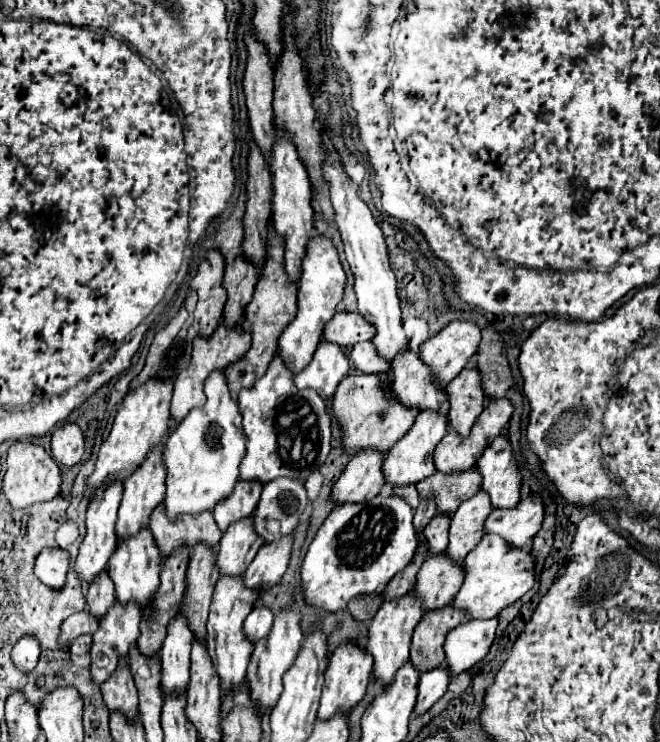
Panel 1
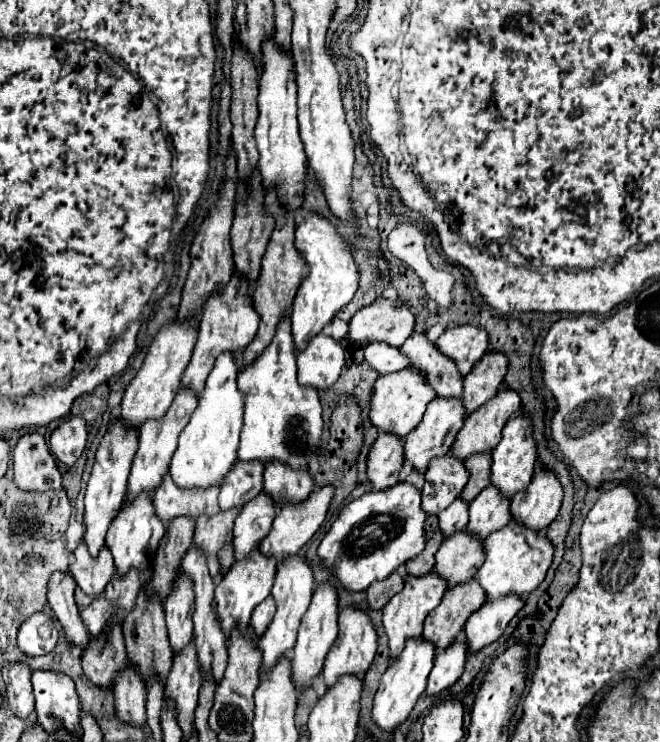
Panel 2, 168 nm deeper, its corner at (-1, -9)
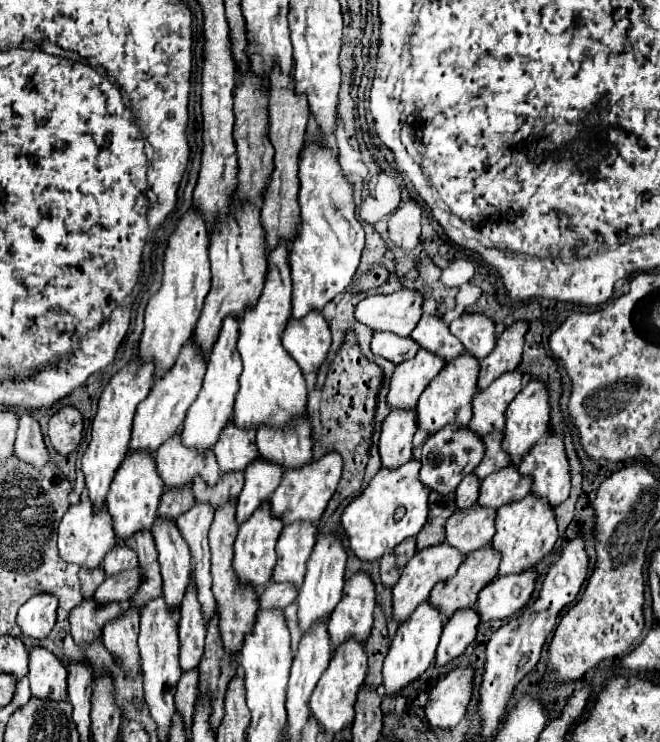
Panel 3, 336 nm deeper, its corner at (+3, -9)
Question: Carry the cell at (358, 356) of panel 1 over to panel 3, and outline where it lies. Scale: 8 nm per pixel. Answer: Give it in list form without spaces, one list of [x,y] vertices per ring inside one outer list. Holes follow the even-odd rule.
[[[375,332],[371,340],[371,352],[375,356],[383,356],[393,364],[401,364],[411,360],[417,354],[419,346],[411,338],[401,338],[391,332]]]

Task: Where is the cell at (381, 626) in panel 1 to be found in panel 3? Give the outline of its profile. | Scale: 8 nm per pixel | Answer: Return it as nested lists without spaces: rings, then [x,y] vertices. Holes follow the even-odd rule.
[[[445,542],[439,544],[439,546],[431,546],[431,548],[425,548],[421,552],[417,552],[407,562],[399,582],[393,586],[393,620],[397,624],[403,624],[405,620],[409,620],[409,616],[415,612],[415,608],[429,598],[429,592],[433,590],[433,586],[437,582],[445,582],[445,580],[455,576],[461,562],[463,562],[463,556]]]

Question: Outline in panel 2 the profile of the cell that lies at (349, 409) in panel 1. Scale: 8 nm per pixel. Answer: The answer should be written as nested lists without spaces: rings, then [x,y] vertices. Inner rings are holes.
[[[405,368],[403,372],[393,372],[381,376],[375,386],[373,386],[373,396],[371,396],[371,422],[381,430],[381,432],[393,432],[397,436],[407,436],[421,420],[425,414],[427,404],[435,398],[433,388],[421,376],[417,368]]]

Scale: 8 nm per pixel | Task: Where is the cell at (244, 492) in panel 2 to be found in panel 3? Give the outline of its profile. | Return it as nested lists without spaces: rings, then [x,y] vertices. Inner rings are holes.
[[[227,424],[225,432],[221,434],[219,442],[213,448],[221,474],[245,470],[253,460],[257,460],[257,444],[255,444],[255,430],[241,430],[235,424]]]

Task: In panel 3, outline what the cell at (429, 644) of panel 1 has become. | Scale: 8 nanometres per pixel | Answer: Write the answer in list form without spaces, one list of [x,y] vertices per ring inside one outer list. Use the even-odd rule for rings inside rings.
[[[491,546],[469,554],[451,580],[439,582],[433,588],[429,604],[433,604],[433,608],[439,608],[445,620],[451,618],[457,610],[473,608],[481,588],[485,588],[485,584],[495,578],[497,564],[497,552],[493,552]]]

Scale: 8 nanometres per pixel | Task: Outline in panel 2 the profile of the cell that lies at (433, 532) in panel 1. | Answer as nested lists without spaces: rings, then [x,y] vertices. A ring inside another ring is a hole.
[[[457,498],[451,506],[447,506],[443,512],[439,512],[439,528],[445,536],[461,530],[467,526],[469,520],[469,502]]]

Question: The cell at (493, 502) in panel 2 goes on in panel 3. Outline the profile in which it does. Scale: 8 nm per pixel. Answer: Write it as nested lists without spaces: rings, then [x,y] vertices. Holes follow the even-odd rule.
[[[507,466],[499,472],[493,472],[481,482],[477,504],[483,508],[501,508],[513,500],[521,500],[529,494],[529,478],[521,478],[515,466]]]

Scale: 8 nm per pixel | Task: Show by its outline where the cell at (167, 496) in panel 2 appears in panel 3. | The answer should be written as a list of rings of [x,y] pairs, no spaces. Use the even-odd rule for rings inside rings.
[[[175,434],[155,452],[155,464],[165,488],[191,486],[195,476],[205,480],[205,484],[217,484],[219,480],[215,454],[207,452],[205,456],[199,456],[181,444],[179,434]]]

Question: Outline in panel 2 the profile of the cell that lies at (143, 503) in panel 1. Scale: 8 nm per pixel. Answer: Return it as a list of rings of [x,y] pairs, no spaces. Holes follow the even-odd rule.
[[[181,386],[171,408],[165,412],[163,418],[153,418],[153,420],[147,420],[145,424],[141,424],[139,428],[139,448],[135,452],[135,458],[133,458],[133,466],[131,466],[131,476],[129,476],[129,498],[131,496],[137,496],[139,492],[147,490],[147,492],[153,492],[163,476],[169,472],[169,464],[171,464],[171,458],[173,458],[173,452],[177,448],[177,438],[181,434],[181,430],[187,426],[193,410],[197,408],[199,404],[199,396],[197,392],[193,392],[191,388],[185,388]]]

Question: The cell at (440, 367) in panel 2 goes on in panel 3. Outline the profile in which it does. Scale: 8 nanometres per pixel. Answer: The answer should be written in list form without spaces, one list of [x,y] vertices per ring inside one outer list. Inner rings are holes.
[[[421,316],[411,338],[423,348],[441,356],[443,362],[455,360],[463,352],[463,344],[449,332],[439,316]]]

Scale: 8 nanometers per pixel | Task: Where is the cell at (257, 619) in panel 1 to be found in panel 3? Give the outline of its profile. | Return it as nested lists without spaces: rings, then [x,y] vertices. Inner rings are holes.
[[[269,582],[267,588],[259,594],[259,608],[261,610],[283,610],[297,598],[297,592],[291,584],[277,584]]]

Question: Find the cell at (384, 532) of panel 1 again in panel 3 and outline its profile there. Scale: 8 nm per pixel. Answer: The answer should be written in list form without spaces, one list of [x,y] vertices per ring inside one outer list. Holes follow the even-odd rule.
[[[409,460],[407,464],[403,464],[395,470],[379,470],[375,474],[375,478],[369,482],[369,486],[357,498],[353,498],[347,504],[347,508],[343,510],[343,516],[341,516],[341,526],[343,526],[343,532],[349,538],[349,550],[357,558],[367,560],[367,562],[377,560],[385,552],[391,552],[393,548],[397,548],[397,544],[401,544],[403,540],[407,540],[411,536],[417,536],[423,530],[423,526],[427,522],[427,496],[429,496],[429,490],[419,480],[419,468],[421,468],[419,462]]]

